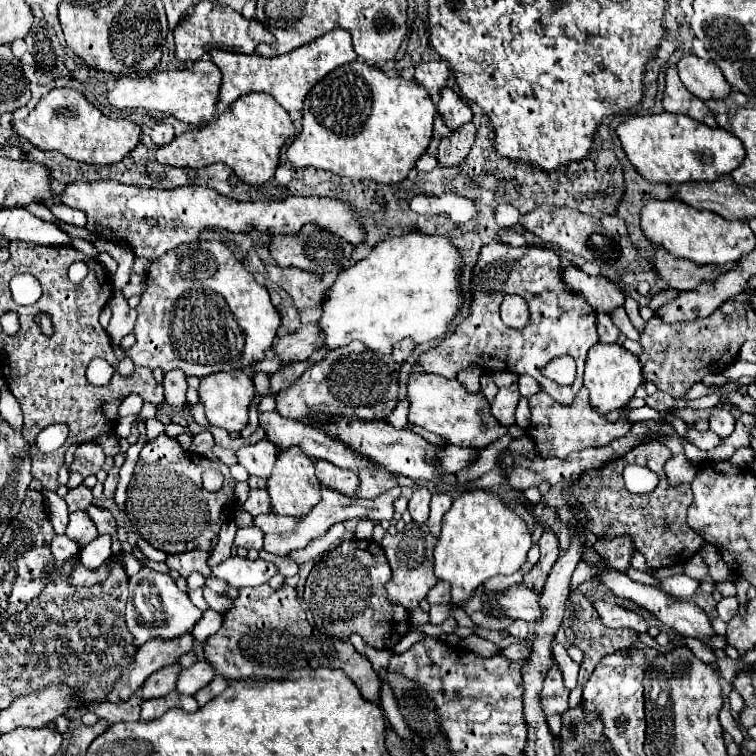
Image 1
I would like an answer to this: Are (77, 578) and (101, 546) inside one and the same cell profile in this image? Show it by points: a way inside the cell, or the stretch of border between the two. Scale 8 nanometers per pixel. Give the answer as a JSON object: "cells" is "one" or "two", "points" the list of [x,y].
{"cells":"two","points":[[78,564],[83,565],[88,571],[95,571],[98,570],[106,561],[111,561]]}

